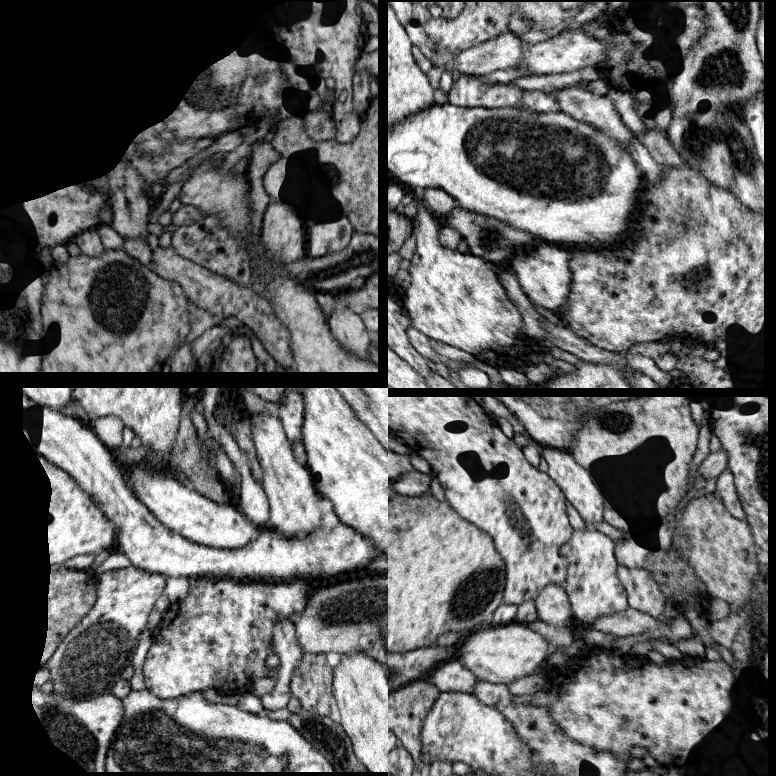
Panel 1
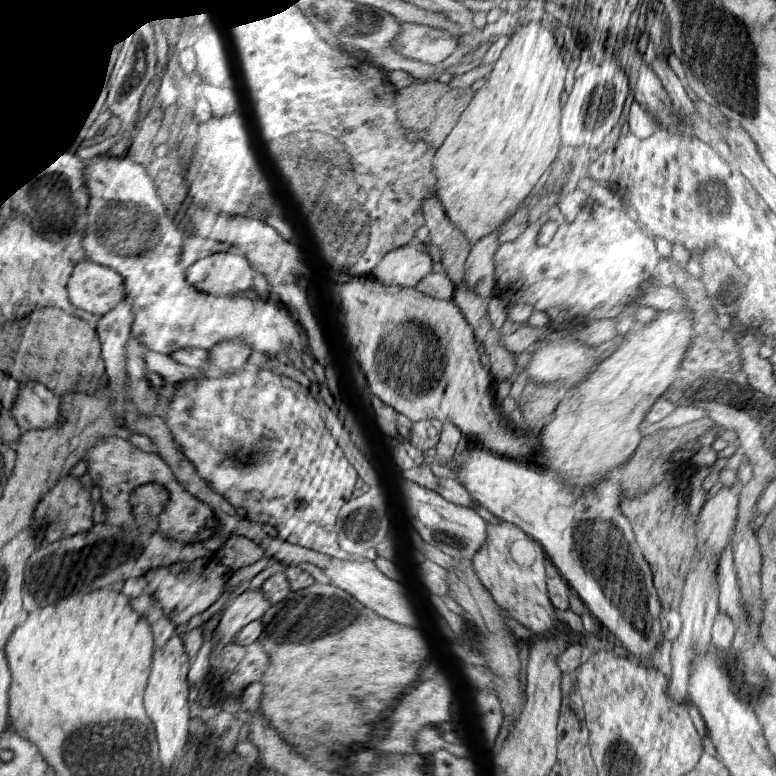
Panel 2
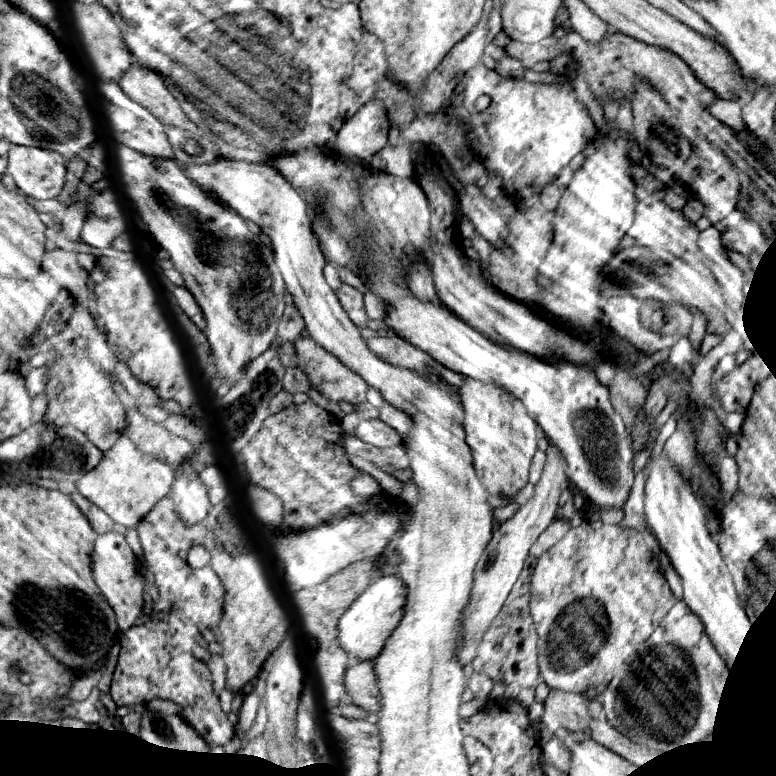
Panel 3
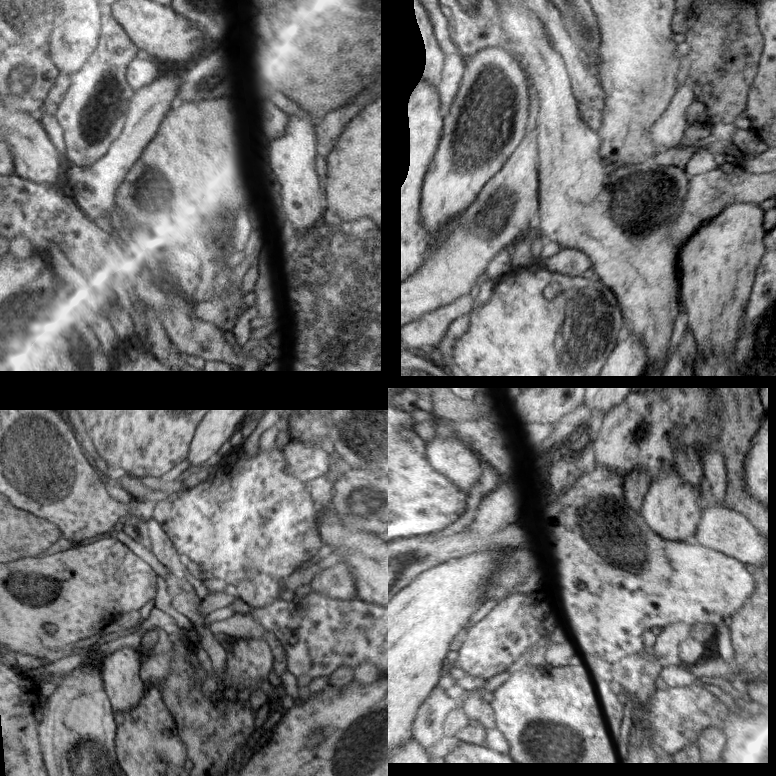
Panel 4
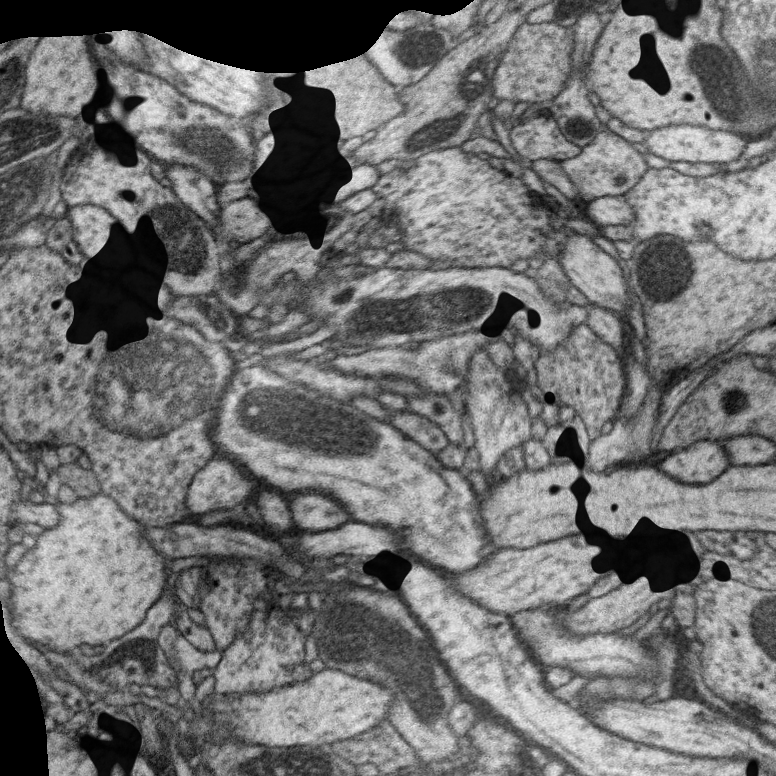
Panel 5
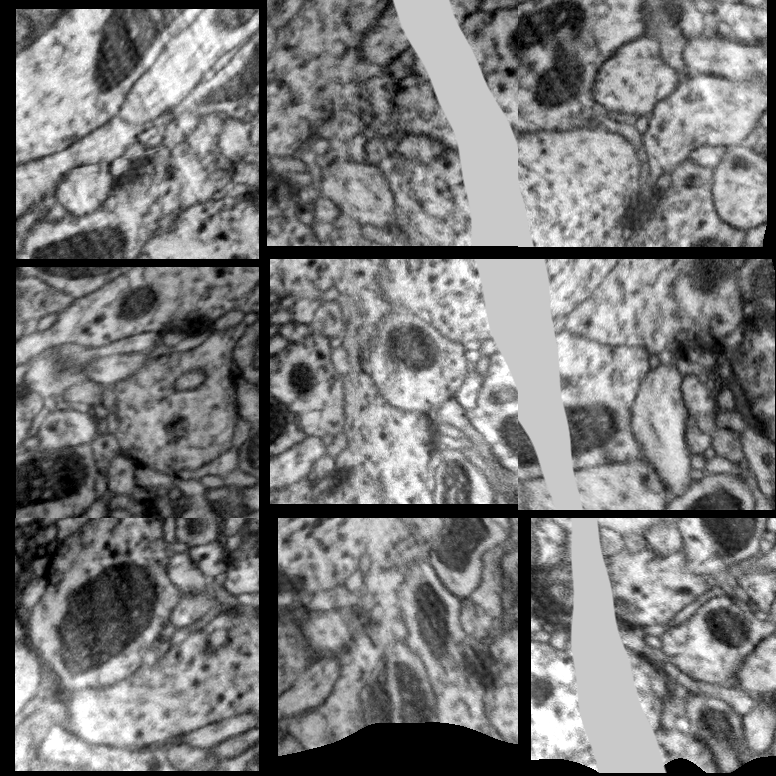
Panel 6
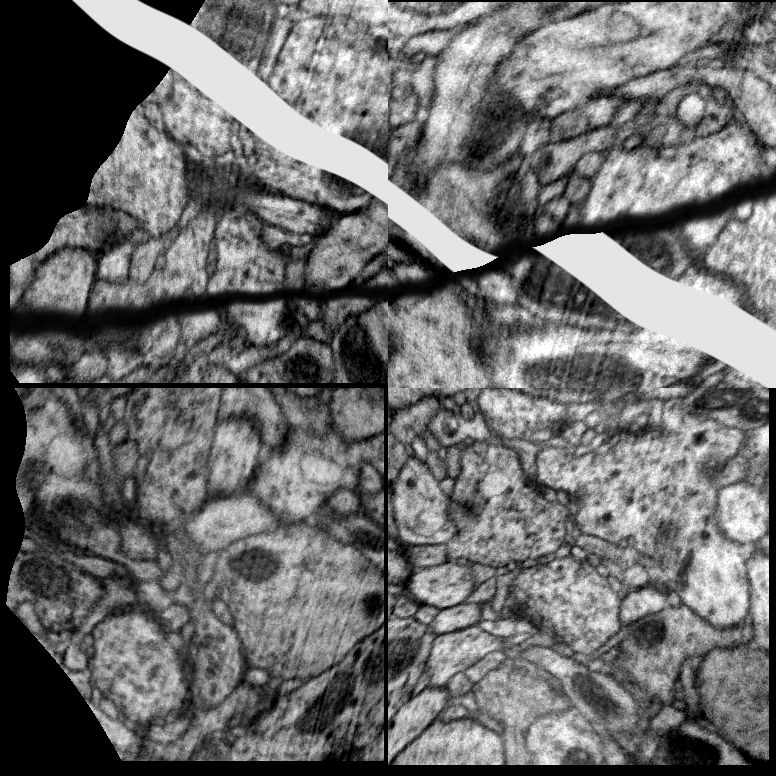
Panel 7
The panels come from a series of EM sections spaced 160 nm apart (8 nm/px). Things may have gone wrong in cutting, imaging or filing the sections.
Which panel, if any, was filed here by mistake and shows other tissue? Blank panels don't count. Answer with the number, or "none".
6

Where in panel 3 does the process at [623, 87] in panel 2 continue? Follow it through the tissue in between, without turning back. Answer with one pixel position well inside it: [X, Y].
[529, 5]

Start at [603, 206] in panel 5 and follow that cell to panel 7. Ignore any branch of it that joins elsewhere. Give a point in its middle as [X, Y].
[452, 617]

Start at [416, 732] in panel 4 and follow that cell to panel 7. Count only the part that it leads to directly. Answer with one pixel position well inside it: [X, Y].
[405, 424]

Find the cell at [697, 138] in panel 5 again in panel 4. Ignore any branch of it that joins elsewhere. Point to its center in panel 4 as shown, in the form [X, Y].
[291, 158]

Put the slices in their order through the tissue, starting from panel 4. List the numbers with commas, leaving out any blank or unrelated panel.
4, 7, 1, 5, 3, 2

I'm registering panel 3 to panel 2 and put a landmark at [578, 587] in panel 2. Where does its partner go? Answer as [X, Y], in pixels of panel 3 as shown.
[561, 467]

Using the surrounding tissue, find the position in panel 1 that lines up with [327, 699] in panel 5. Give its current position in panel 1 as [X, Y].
[367, 680]

